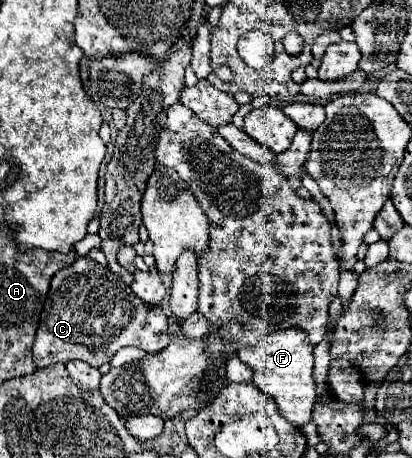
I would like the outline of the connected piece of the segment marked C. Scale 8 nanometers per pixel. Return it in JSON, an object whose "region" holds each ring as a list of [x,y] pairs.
{"region":[[[78,257],[74,265],[52,277],[32,353],[34,363],[40,369],[74,359],[100,367],[110,363],[122,347],[132,345],[148,353],[156,353],[164,349],[168,341],[168,317],[160,307],[146,307],[108,267],[102,267],[90,257]]]}

